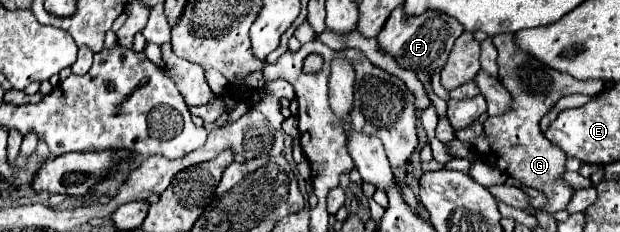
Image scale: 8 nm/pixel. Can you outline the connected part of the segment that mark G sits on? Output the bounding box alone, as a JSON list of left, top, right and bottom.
[472,34,604,214]

